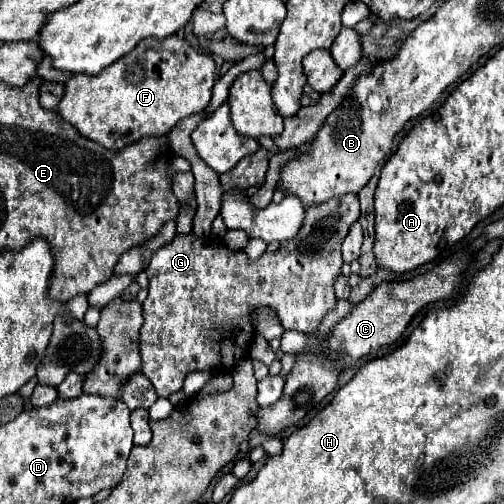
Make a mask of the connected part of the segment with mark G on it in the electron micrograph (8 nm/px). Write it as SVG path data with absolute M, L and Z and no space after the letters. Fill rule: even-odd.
M345 194L331 198L323 204L313 204L305 210L305 222L297 236L281 244L277 252L265 252L257 260L249 260L243 250L229 250L223 240L199 238L195 234L177 234L167 246L159 248L149 266L145 268L149 278L149 296L143 302L145 324L141 328L141 372L151 380L161 398L179 392L183 380L191 372L213 372L217 368L233 370L249 352L255 338L255 312L261 308L273 308L285 330L297 330L313 334L321 320L335 310L335 280L341 276L341 244L349 232L349 226L359 220L359 198Z

